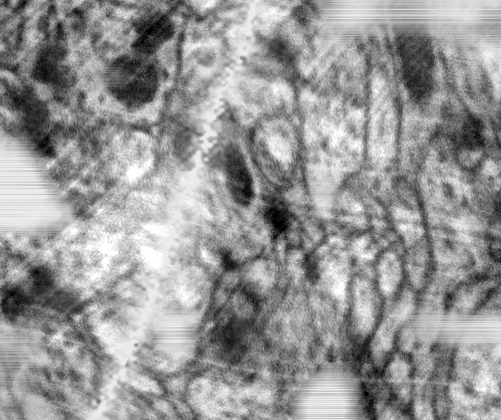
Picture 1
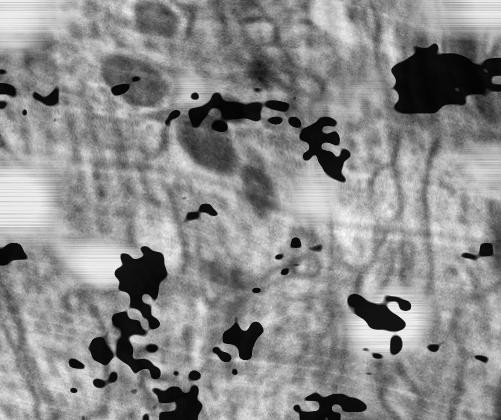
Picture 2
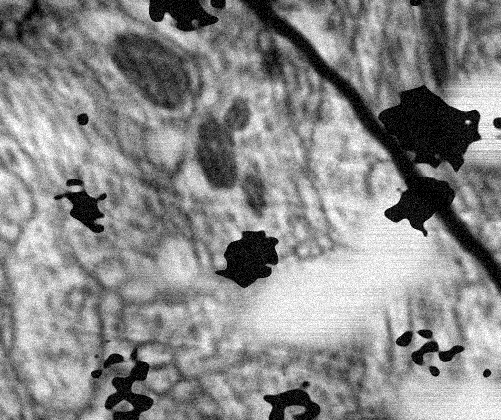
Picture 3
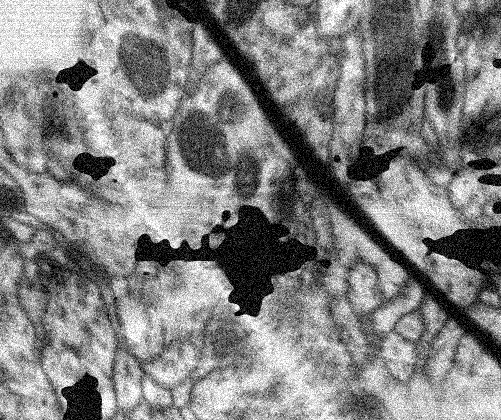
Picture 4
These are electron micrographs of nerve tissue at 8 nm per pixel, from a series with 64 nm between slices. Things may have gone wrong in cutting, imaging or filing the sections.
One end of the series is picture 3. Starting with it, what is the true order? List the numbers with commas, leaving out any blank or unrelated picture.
3, 2, 4, 1

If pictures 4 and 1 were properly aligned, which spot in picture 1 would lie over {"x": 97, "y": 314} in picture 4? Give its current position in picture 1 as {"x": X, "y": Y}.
{"x": 69, "y": 337}

